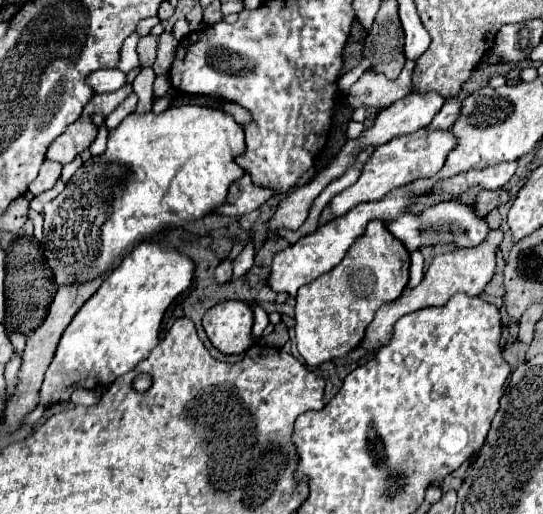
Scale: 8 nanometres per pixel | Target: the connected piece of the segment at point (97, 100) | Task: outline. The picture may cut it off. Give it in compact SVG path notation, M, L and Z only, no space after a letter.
M124 84L120 90L116 90L114 94L96 94L92 98L92 102L88 102L88 106L84 108L84 114L110 114L126 96L132 94L132 84Z

